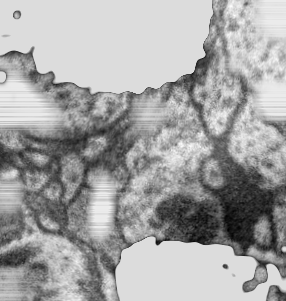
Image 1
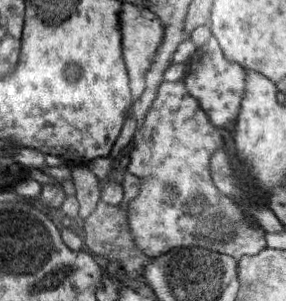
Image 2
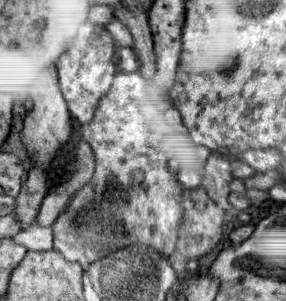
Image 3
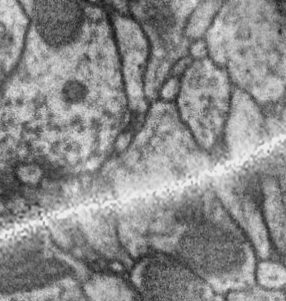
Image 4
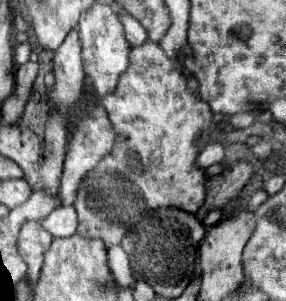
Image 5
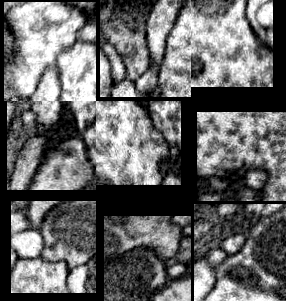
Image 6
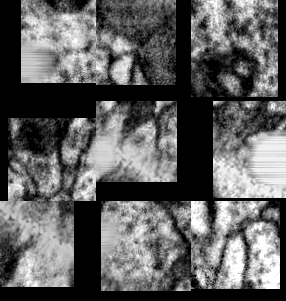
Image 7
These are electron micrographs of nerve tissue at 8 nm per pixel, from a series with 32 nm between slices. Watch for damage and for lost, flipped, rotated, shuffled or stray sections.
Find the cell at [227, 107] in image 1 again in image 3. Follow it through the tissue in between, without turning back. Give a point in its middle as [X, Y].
[83, 74]

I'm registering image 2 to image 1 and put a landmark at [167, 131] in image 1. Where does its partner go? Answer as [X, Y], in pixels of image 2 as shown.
[165, 129]

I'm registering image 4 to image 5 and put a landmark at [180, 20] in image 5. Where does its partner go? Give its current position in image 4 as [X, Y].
[133, 82]

